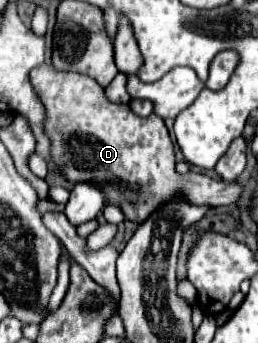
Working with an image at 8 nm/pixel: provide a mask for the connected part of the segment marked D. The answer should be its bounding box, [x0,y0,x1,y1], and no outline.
[29,62,241,224]

